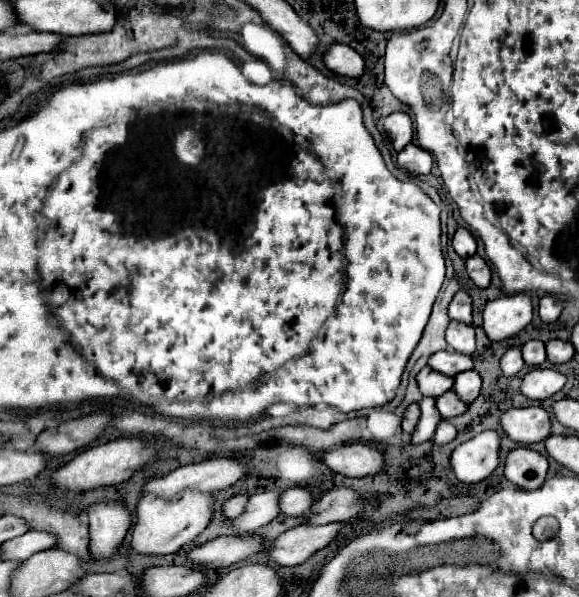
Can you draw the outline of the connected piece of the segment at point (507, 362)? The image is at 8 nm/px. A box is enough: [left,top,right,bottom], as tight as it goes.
[500,348,524,378]

